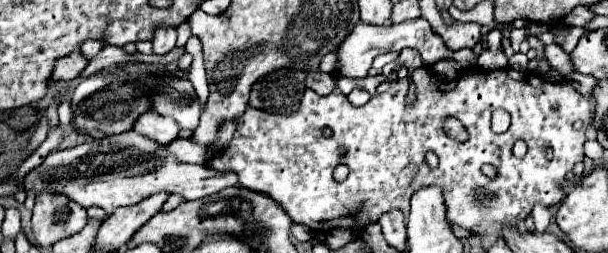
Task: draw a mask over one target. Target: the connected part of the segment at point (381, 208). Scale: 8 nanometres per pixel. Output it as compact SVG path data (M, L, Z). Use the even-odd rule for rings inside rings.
M417 68L411 76L397 82L397 86L389 88L383 94L371 96L365 106L349 104L347 96L341 90L333 90L327 96L319 96L311 88L305 90L301 98L301 106L297 112L289 116L269 114L265 110L247 108L245 114L237 120L235 136L229 148L209 162L215 170L229 170L239 176L239 184L243 188L269 194L273 200L283 204L289 212L291 220L297 224L305 224L311 230L335 230L347 228L353 232L365 230L369 224L377 222L383 212L401 210L405 216L409 214L411 196L425 186L443 188L445 200L445 216L451 226L461 226L471 230L477 236L501 236L505 228L515 228L521 220L525 220L533 206L557 206L565 198L563 180L565 174L583 160L583 142L585 128L591 118L591 100L581 96L573 84L555 84L545 82L539 74L529 70L465 70L457 80L441 80L429 68ZM409 82L417 86L417 102L413 108L405 106L405 96ZM495 108L503 108L511 116L511 126L505 134L491 132L491 114ZM457 116L459 120L467 120L467 142L451 140L443 134L443 118ZM329 128L331 134L323 134ZM515 140L527 142L527 154L523 160L517 160L511 154ZM545 148L553 148L553 158L545 158ZM435 152L439 158L437 168L429 168L425 162L425 154ZM337 164L349 166L347 182L333 180L333 168ZM483 164L491 164L497 168L495 178L487 178L481 172Z

